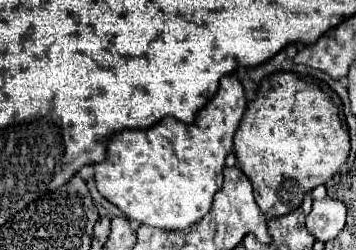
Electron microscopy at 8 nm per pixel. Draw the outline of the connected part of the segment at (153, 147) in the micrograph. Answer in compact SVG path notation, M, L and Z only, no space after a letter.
M230 74L220 80L220 90L200 110L196 122L182 124L176 118L162 118L158 124L146 130L122 130L112 134L112 138L106 144L106 160L94 164L94 180L98 192L138 224L164 230L178 230L196 224L200 218L208 214L214 202L214 194L222 186L224 158L232 152L232 138L244 110L246 110L244 88L236 80L236 76Z

